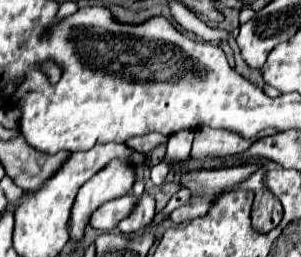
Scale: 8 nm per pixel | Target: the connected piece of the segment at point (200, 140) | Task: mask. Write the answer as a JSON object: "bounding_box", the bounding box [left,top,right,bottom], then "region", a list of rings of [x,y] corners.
{"bounding_box":[192,128,278,158],"region":[[[202,128],[194,132],[194,144],[192,144],[192,156],[194,158],[210,158],[210,156],[230,156],[230,154],[242,154],[248,150],[256,140],[264,136],[278,134],[278,130],[264,130],[258,134],[258,138],[242,138],[240,134],[228,132],[228,130],[214,130],[214,128]]]}

